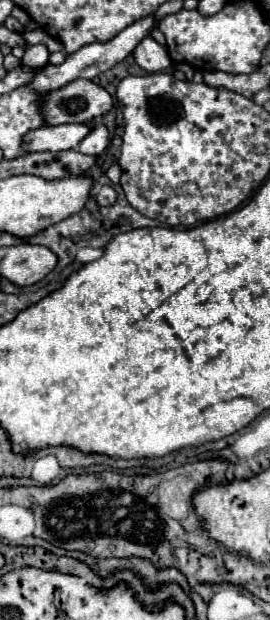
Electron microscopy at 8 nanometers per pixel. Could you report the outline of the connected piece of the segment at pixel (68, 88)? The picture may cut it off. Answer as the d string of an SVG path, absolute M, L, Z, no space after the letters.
M75 79L43 99L43 115L49 125L85 123L103 117L111 107L111 95L89 79Z

